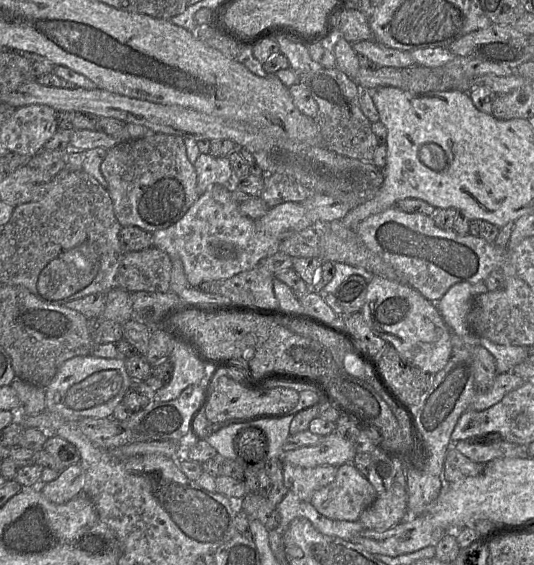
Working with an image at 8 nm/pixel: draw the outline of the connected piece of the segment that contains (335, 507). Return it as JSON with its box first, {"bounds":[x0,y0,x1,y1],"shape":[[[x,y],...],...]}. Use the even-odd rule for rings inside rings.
{"bounds":[311,462,377,521],"shape":[[[348,462],[337,466],[337,474],[333,482],[316,491],[311,504],[319,513],[332,520],[358,521],[361,513],[377,498],[377,493],[368,478],[353,464]]]}

